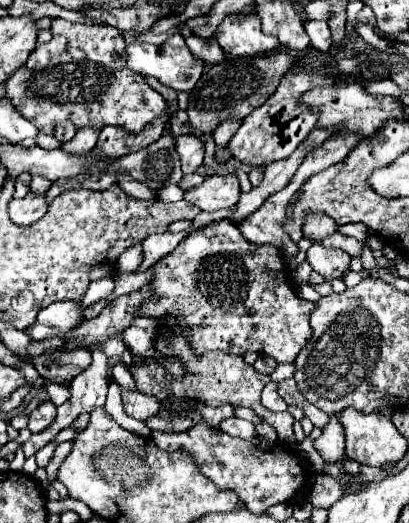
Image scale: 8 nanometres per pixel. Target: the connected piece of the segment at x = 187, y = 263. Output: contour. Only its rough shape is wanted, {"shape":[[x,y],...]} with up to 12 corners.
{"shape":[[221,219],[153,263],[139,317],[197,349],[293,363],[313,303]]}

